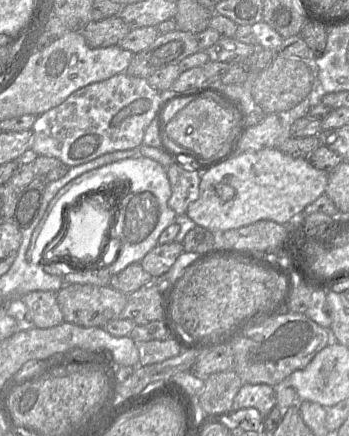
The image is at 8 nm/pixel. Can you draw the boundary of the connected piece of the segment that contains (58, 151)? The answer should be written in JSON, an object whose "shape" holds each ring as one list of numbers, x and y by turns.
{"shape":[[120,73,101,82,89,84,73,92,60,105,39,115,32,126,31,149,38,156,52,156,69,167,87,163,109,152,139,148,145,130,153,121,160,105,160,91,144,78]]}

